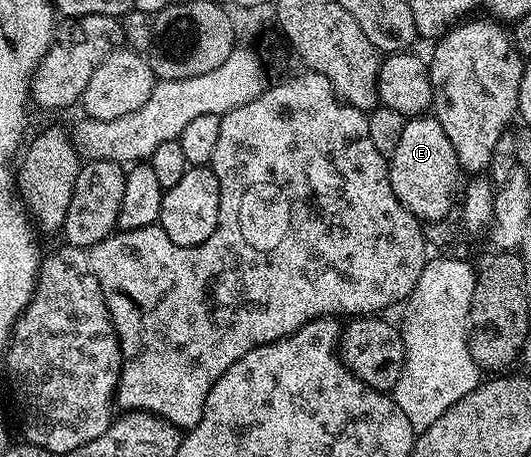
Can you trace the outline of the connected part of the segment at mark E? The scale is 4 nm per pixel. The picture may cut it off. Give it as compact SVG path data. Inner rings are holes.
M434 115L412 116L404 123L397 150L393 150L387 169L393 194L397 194L401 206L405 206L405 210L409 210L420 222L444 219L451 203L454 200L456 203L461 177L457 150L453 150L445 130L441 130L441 122L437 122Z

